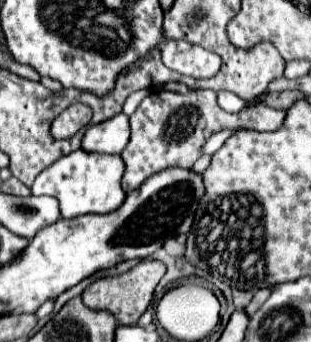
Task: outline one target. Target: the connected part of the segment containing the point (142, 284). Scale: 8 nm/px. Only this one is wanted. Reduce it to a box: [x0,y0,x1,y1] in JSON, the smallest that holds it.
[82,259,166,325]

